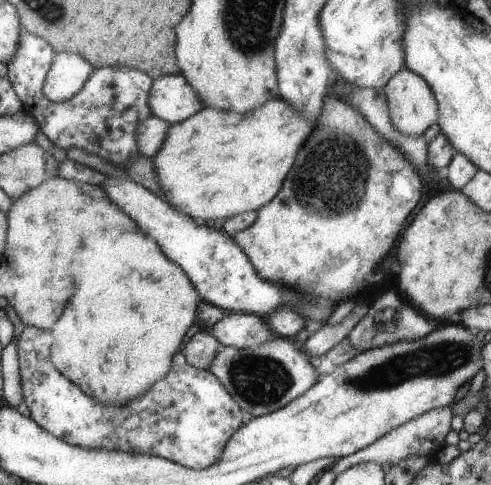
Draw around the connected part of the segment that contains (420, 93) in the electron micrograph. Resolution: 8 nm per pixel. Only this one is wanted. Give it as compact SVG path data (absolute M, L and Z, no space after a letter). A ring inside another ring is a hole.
M405 67L399 69L383 86L389 111L389 120L397 132L405 135L421 135L437 122L437 102L427 82Z

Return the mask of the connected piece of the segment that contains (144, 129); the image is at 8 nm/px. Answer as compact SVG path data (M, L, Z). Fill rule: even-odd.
M152 115L140 121L134 131L137 153L147 158L153 157L165 139L168 126L167 122Z

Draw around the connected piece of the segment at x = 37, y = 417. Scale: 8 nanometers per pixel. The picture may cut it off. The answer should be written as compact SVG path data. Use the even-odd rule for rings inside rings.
M27 326L17 340L17 359L22 398L30 418L66 444L85 449L144 453L179 464L184 468L203 469L215 463L231 434L242 424L242 411L206 369L186 364L185 356L178 351L170 361L169 371L150 388L121 405L104 404L89 398L75 384L64 378L50 362L49 348L52 342L50 330Z

